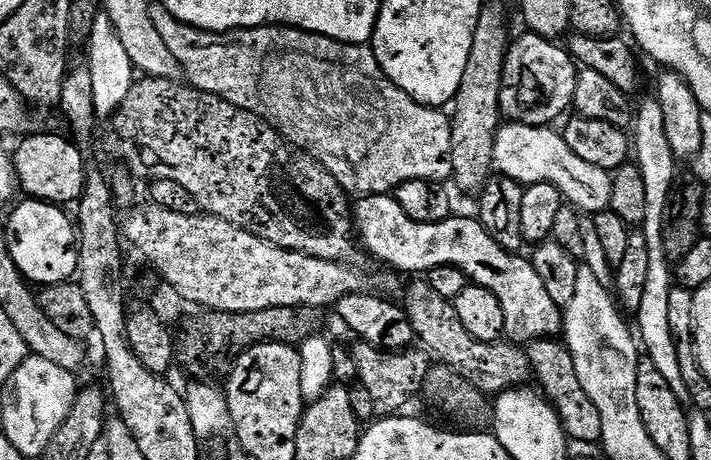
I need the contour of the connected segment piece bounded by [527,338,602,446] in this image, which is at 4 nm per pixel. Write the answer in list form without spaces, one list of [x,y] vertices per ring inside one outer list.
[[[556,338],[533,340],[527,345],[528,364],[540,383],[539,391],[545,400],[552,405],[560,425],[569,441],[580,444],[600,444],[602,438],[602,418],[598,414],[598,406],[590,402],[590,394],[582,390],[582,382],[578,379],[578,370],[574,370],[574,358],[570,354],[568,345]]]

